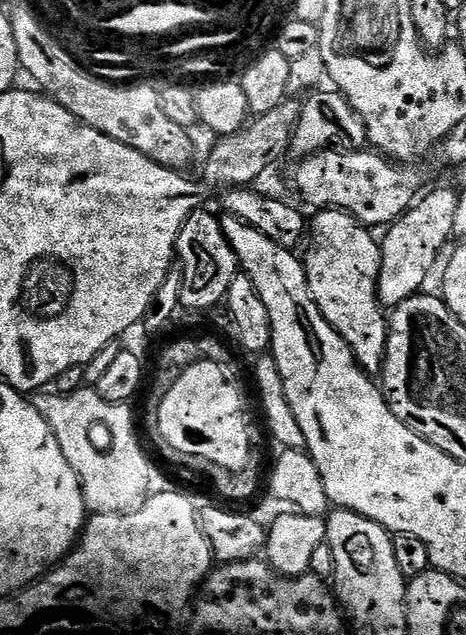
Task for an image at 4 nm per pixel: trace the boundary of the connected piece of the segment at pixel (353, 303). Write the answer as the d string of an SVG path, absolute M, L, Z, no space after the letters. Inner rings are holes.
M324 206L317 212L320 213L310 220L312 249L306 255L308 279L318 289L319 295L340 311L341 318L348 320L352 327L351 335L357 336L357 340L354 340L357 357L365 365L379 365L388 349L390 325L389 317L380 313L380 271L384 257L381 245L351 211L337 206Z

